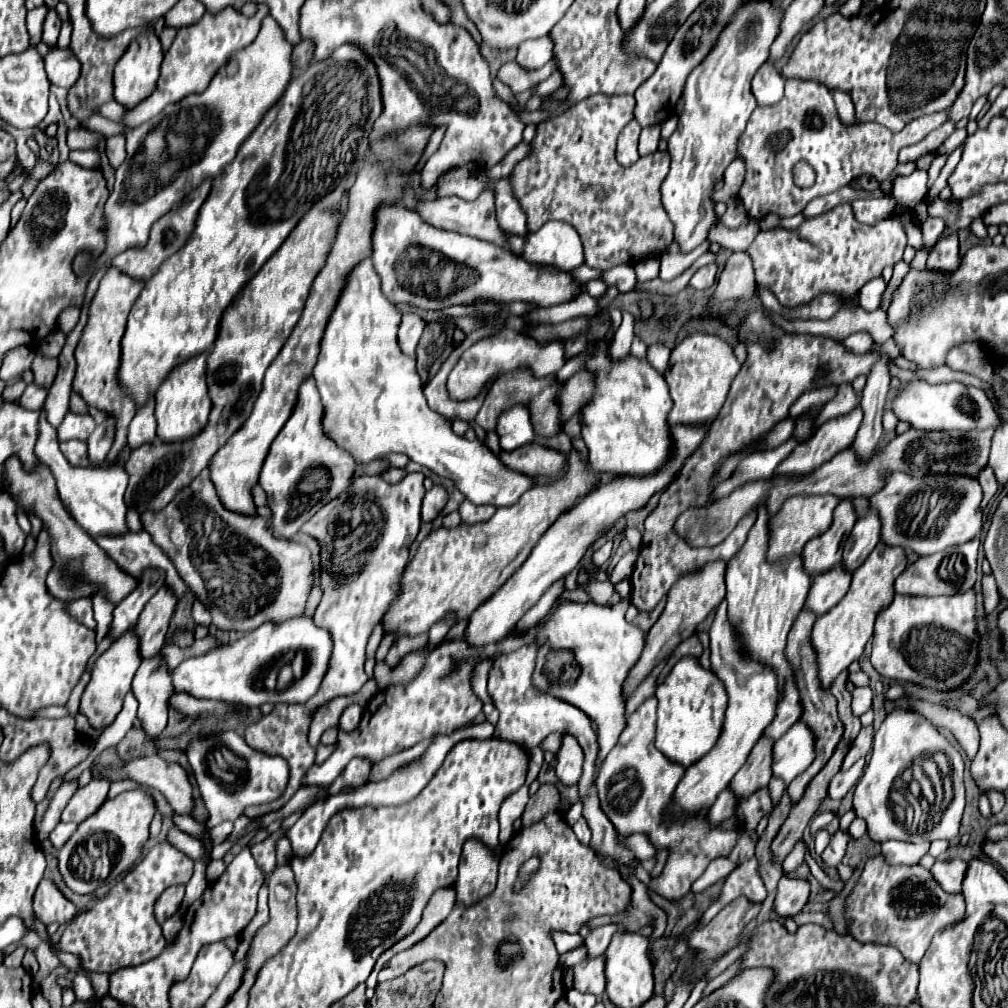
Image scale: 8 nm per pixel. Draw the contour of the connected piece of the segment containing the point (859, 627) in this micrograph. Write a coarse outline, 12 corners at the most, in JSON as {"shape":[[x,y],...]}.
{"shape":[[879,541],[851,589],[817,617],[811,643],[819,679],[863,655],[875,619],[909,563]]}

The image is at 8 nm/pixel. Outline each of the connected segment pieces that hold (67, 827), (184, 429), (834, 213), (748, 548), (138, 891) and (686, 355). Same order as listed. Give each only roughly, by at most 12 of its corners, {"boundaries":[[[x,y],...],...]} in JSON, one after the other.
{"boundaries":[[[59,823],[49,835],[55,849],[77,829],[75,823]],[[207,353],[171,369],[155,391],[157,435],[207,425]],[[851,205],[795,231],[759,231],[745,249],[781,305],[855,297],[901,261],[889,215],[857,223]],[[769,511],[727,563],[731,623],[783,685],[767,737],[801,719],[787,633],[811,577],[803,557],[767,559]],[[155,845],[53,947],[37,933],[34,984],[73,953],[87,973],[155,959],[167,945],[157,897],[191,859]],[[685,337],[667,423],[715,419],[741,365],[721,337]]]}

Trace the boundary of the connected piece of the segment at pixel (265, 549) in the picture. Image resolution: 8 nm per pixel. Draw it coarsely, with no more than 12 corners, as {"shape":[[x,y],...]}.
{"shape":[[207,469],[143,529],[221,631],[305,609],[309,549]]}

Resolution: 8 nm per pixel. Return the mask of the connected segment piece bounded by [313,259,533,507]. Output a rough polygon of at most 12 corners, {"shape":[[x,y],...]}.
{"shape":[[371,259],[347,277],[313,369],[323,433],[391,453],[475,505],[533,485],[429,409]]}

